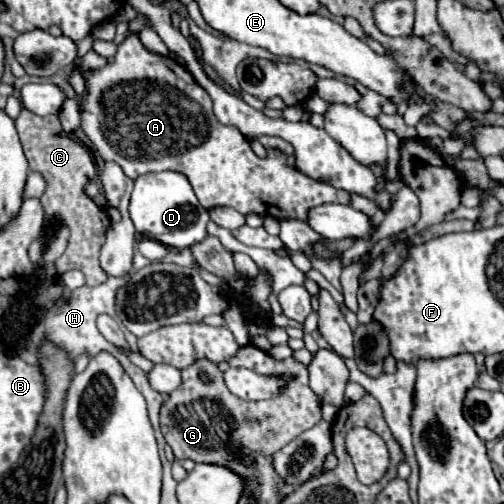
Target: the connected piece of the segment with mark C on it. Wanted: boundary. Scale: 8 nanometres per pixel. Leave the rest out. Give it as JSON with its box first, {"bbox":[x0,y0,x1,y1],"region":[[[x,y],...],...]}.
{"bbox":[15,109,109,287],"region":[[[21,109],[19,117],[15,119],[15,127],[19,131],[23,153],[29,159],[29,169],[43,175],[43,179],[47,181],[47,189],[41,195],[45,215],[52,217],[54,213],[61,213],[61,217],[67,221],[71,229],[69,245],[65,253],[55,261],[59,275],[63,275],[69,269],[79,269],[85,275],[89,287],[101,285],[107,279],[107,275],[103,275],[103,269],[99,267],[99,249],[105,243],[109,217],[85,193],[85,185],[97,175],[97,165],[89,149],[71,137],[57,135],[61,133],[61,123],[57,115],[39,117],[31,115],[31,111],[27,109]]]}

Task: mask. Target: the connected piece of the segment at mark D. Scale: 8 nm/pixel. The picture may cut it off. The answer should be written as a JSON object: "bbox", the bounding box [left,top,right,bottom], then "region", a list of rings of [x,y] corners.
{"bbox":[129,171,209,249],"region":[[[175,171],[147,173],[135,179],[129,201],[129,217],[141,237],[159,241],[175,249],[187,249],[195,243],[201,243],[207,235],[209,223],[209,211],[197,201],[195,193],[191,191],[191,185],[187,183],[187,177]]]}

